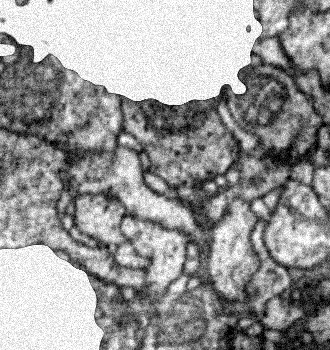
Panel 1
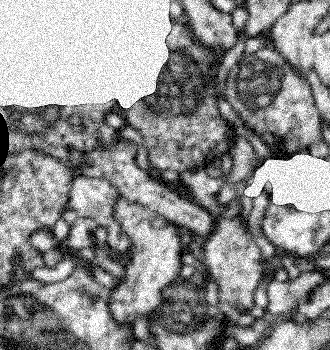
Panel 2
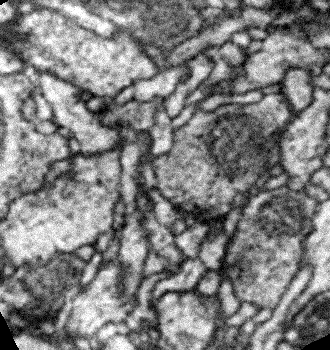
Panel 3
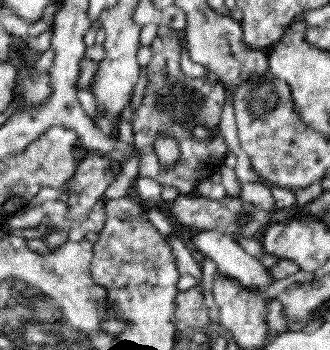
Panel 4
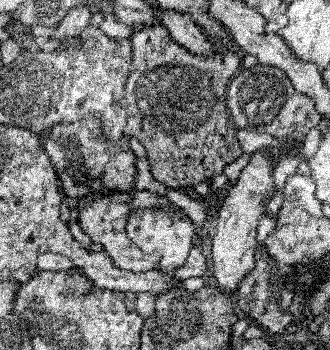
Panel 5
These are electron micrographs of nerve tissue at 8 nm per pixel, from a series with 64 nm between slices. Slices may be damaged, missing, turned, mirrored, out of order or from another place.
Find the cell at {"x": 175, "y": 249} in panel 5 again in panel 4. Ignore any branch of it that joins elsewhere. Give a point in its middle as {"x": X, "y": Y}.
{"x": 131, "y": 259}

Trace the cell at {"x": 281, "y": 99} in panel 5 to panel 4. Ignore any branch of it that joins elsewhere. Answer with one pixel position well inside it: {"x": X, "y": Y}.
{"x": 285, "y": 152}

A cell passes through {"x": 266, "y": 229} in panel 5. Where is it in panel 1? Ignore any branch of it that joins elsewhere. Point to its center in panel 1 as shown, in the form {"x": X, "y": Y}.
{"x": 258, "y": 206}

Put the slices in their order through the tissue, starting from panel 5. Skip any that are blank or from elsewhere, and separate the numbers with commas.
5, 1, 2, 3, 4

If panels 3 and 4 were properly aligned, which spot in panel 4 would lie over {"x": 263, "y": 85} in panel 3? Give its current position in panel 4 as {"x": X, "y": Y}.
{"x": 141, "y": 44}

